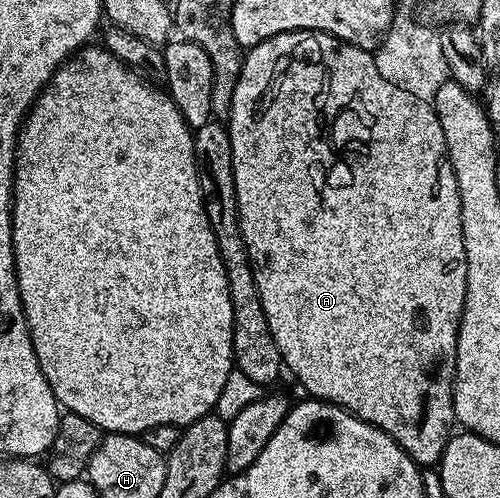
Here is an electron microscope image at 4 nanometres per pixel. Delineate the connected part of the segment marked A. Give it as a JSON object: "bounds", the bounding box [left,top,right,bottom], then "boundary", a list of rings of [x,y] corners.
{"bounds":[228,29,468,467],"boundary":[[[293,29],[290,33],[277,33],[258,45],[249,46],[242,59],[240,79],[236,83],[236,95],[232,95],[232,111],[228,122],[230,138],[232,139],[232,167],[236,183],[236,203],[238,204],[238,222],[244,235],[246,250],[250,256],[250,266],[254,272],[254,282],[260,291],[260,303],[264,303],[264,315],[268,319],[268,327],[272,331],[272,339],[276,339],[276,347],[282,356],[282,364],[287,370],[294,372],[294,377],[307,389],[311,398],[328,401],[331,405],[339,405],[342,409],[354,413],[370,425],[375,425],[380,431],[387,433],[397,445],[408,454],[419,466],[434,467],[441,462],[442,452],[446,442],[452,436],[456,425],[454,415],[454,372],[456,371],[456,347],[458,346],[458,324],[464,311],[466,298],[466,280],[468,279],[468,263],[464,251],[464,231],[460,219],[460,191],[456,183],[456,175],[452,171],[450,156],[446,154],[444,127],[440,127],[440,119],[436,115],[433,104],[421,101],[415,95],[410,95],[400,87],[393,86],[380,75],[374,62],[374,53],[361,49],[332,36],[331,33],[318,33],[315,29]]]}

